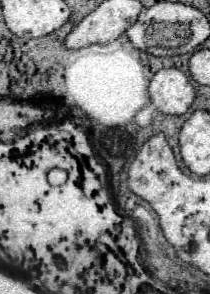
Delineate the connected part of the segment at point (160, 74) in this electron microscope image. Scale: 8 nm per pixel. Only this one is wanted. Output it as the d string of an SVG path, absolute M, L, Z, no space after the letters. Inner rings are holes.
M162 68L150 80L150 100L162 114L184 114L194 102L194 86L178 68Z

